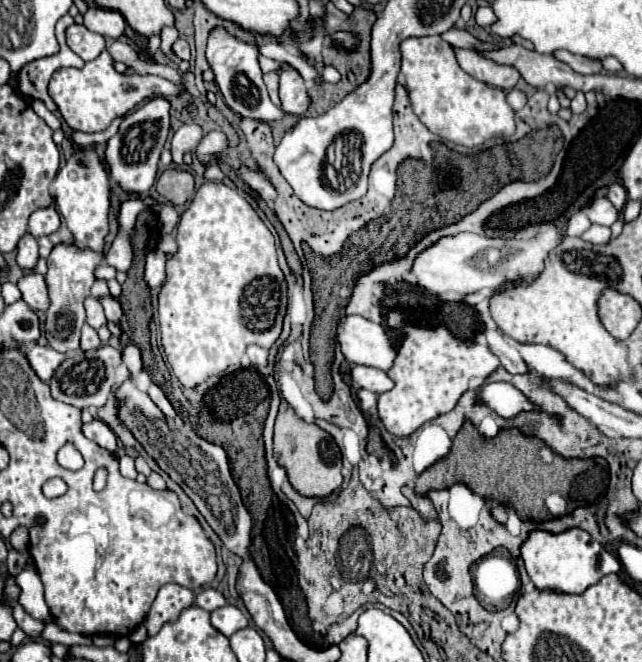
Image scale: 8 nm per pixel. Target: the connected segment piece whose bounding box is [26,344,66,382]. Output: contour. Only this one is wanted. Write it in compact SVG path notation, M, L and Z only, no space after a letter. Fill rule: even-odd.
M34 346L30 350L26 350L26 360L30 362L32 370L36 372L36 376L42 382L48 382L50 376L54 374L54 370L58 368L58 364L62 364L66 356L60 352L54 352L54 348L50 346Z

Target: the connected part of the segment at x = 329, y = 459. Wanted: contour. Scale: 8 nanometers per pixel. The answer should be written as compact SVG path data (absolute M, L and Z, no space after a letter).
M282 400L280 412L274 426L274 456L278 464L286 470L294 490L306 498L326 498L342 484L342 454L334 444L332 436L320 430L316 424L306 424L296 416L294 408Z

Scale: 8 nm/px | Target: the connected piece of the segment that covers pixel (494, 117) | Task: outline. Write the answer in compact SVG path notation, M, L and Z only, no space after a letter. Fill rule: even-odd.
M440 36L406 38L400 44L400 50L402 74L406 78L410 104L414 108L414 114L422 120L422 124L426 124L430 132L468 148L482 146L492 138L514 134L514 110L506 102L504 90L488 86L466 74L456 62L454 48Z

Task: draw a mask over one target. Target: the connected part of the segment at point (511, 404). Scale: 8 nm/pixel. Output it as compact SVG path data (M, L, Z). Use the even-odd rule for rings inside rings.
M508 382L484 384L476 394L476 404L484 404L504 420L518 416L520 412L534 412L536 406L516 386Z

